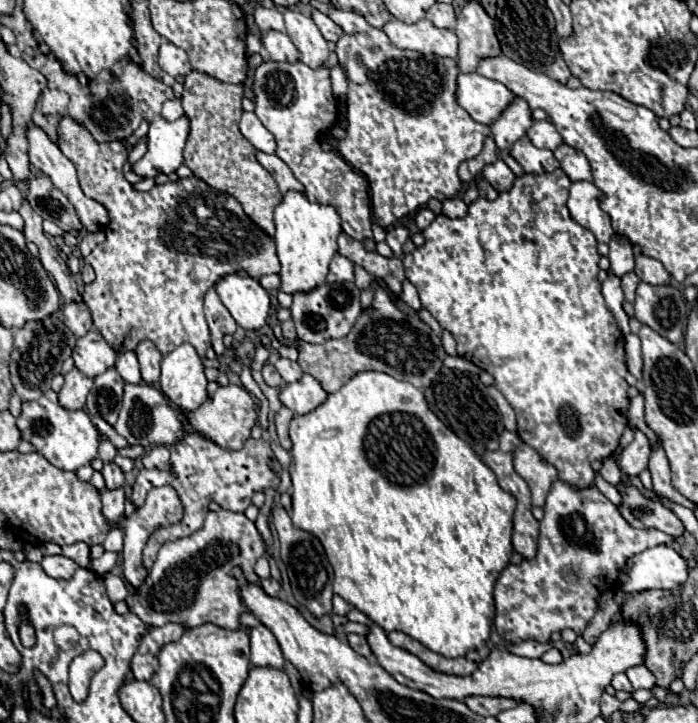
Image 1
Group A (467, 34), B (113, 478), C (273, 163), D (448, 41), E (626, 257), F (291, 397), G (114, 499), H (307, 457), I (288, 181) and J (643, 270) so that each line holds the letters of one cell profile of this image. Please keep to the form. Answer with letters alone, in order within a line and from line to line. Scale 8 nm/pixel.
A
B
C I
D
E
F
G
H
J

